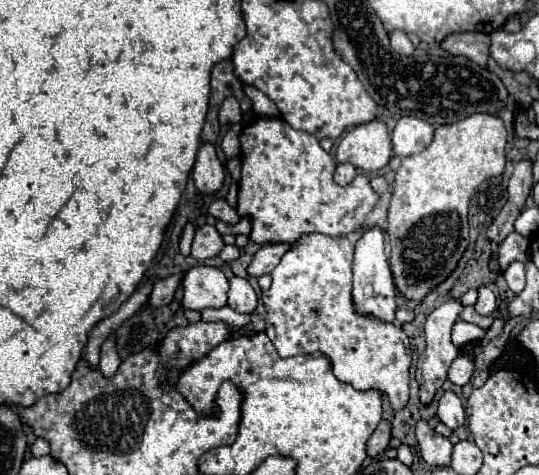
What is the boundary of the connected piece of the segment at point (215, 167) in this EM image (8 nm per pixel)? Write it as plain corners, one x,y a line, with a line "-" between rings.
202,144
196,156
196,164
192,170
192,178
196,188
202,194
212,194
222,188
224,182
224,164
218,160
212,144

